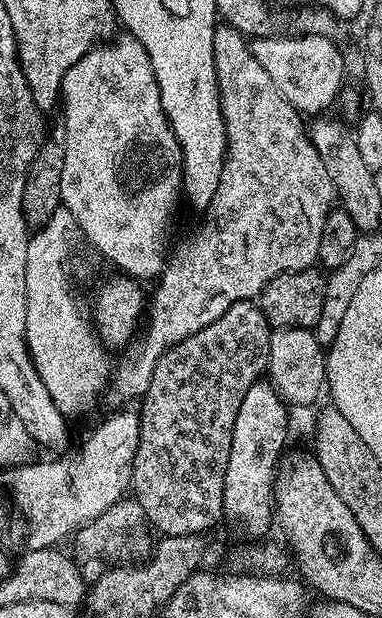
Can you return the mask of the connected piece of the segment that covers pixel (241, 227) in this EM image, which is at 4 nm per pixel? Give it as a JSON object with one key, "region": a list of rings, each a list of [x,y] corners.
{"region":[[[227,23],[217,24],[216,34],[214,35],[214,67],[216,68],[216,78],[218,79],[218,87],[220,88],[220,106],[222,107],[222,119],[226,127],[226,135],[228,136],[228,150],[222,158],[224,170],[220,176],[218,183],[218,191],[214,191],[214,199],[210,199],[206,212],[203,214],[204,222],[200,225],[200,230],[189,239],[188,245],[184,245],[176,253],[176,258],[167,262],[166,268],[160,274],[155,282],[156,290],[150,293],[150,300],[146,305],[146,328],[143,330],[142,336],[139,338],[138,344],[135,346],[136,354],[133,355],[132,361],[115,362],[114,368],[111,370],[110,392],[116,401],[124,401],[120,403],[132,403],[132,400],[143,398],[144,392],[150,387],[150,379],[154,375],[154,367],[164,353],[171,349],[182,339],[186,339],[190,335],[194,335],[198,331],[202,331],[202,327],[206,327],[210,323],[214,323],[214,319],[218,319],[235,301],[252,301],[259,298],[260,292],[266,287],[266,283],[270,283],[270,279],[274,279],[283,273],[293,273],[294,271],[302,271],[303,269],[311,269],[317,264],[316,256],[318,255],[318,243],[322,239],[322,227],[326,223],[328,214],[334,208],[334,202],[337,200],[336,188],[330,179],[330,175],[326,175],[326,167],[322,167],[322,159],[318,155],[318,151],[314,147],[311,136],[306,132],[306,121],[299,110],[295,109],[286,98],[280,94],[278,87],[274,87],[274,79],[270,79],[270,75],[266,73],[262,63],[258,63],[258,59],[254,59],[250,48],[249,38],[237,29],[232,28]]]}

